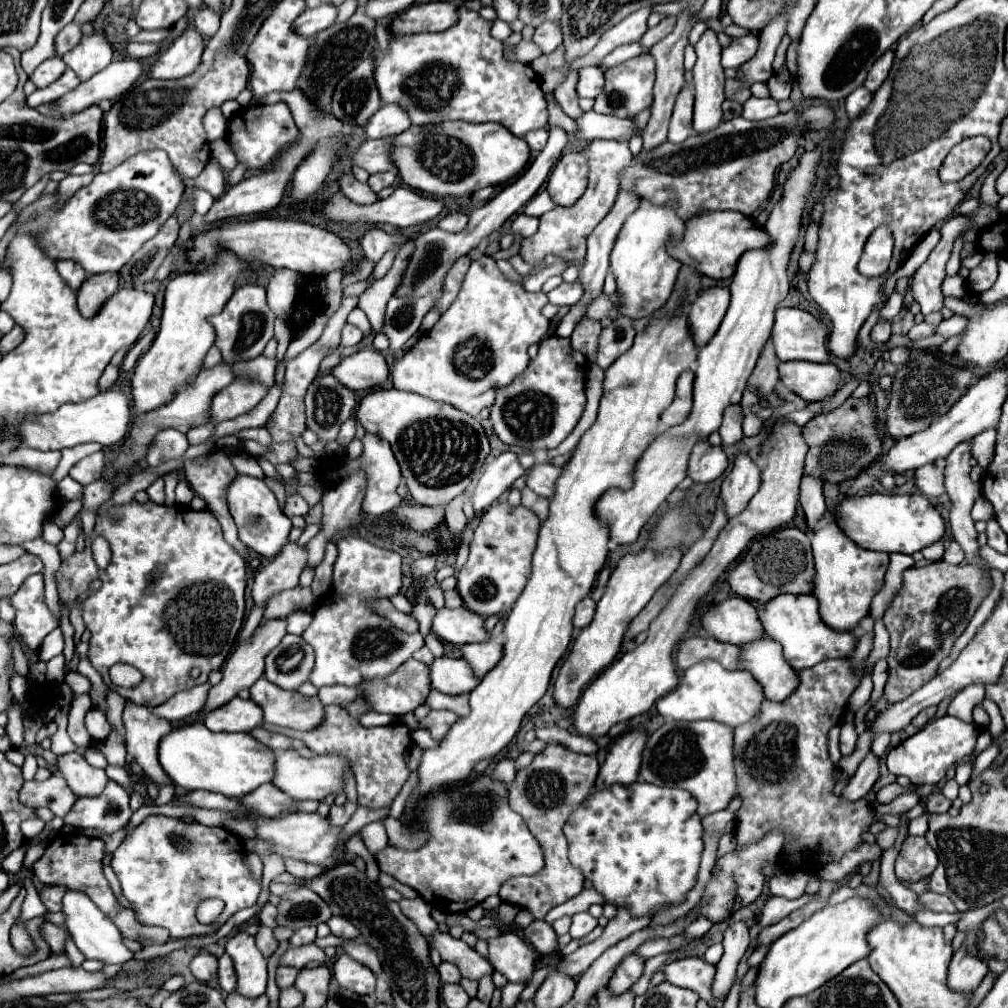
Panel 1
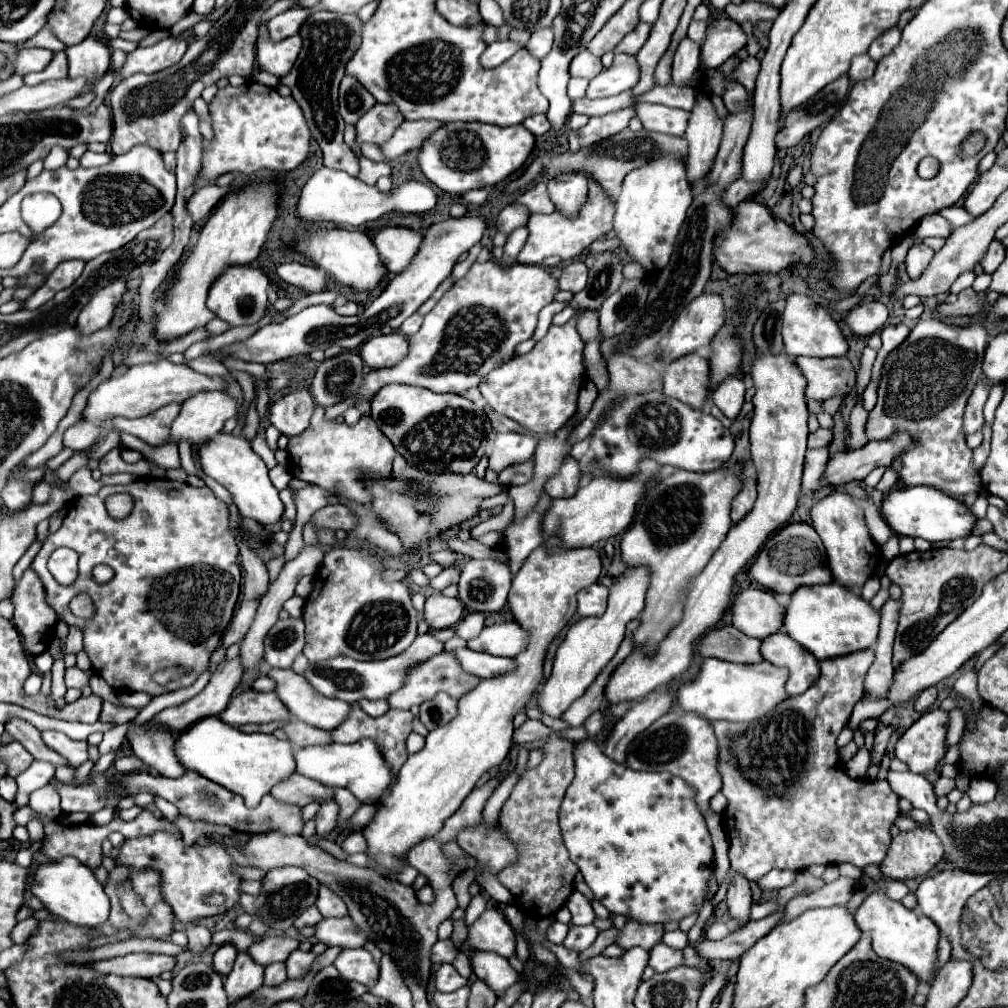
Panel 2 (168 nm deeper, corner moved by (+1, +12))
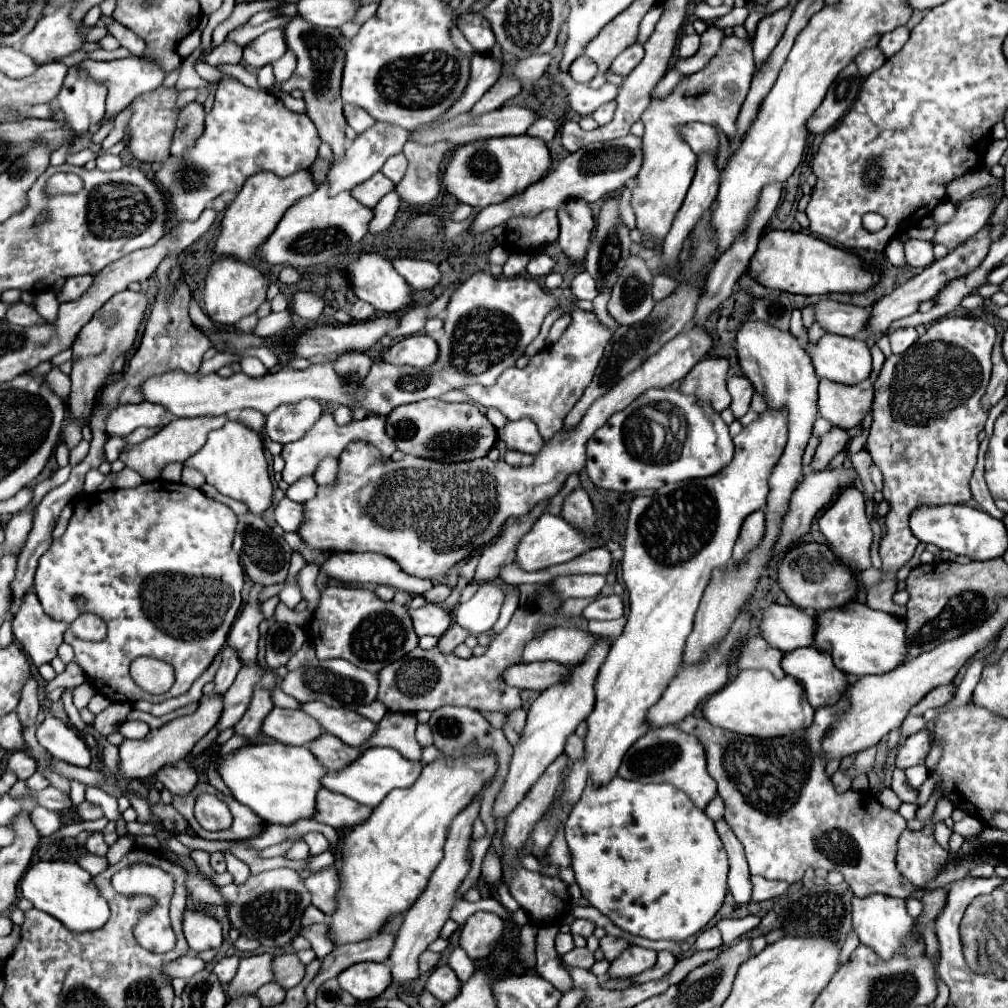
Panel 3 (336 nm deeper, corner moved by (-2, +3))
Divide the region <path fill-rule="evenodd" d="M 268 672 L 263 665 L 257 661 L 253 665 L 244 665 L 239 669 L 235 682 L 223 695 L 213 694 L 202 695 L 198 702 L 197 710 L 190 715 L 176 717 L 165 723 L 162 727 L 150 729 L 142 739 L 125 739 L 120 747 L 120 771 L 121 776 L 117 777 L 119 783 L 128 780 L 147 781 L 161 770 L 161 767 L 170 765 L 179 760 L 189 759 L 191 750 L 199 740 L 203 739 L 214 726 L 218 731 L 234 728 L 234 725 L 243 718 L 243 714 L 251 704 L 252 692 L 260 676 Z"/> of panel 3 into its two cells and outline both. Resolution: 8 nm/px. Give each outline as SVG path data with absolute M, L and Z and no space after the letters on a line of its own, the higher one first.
M257 661L253 665L244 665L239 669L235 682L223 694L223 712L217 722L219 732L234 728L234 725L243 718L248 704L251 704L254 687L264 672L268 672L268 670Z
M213 694L202 695L198 702L197 710L190 715L176 717L165 723L162 727L150 729L142 739L125 739L120 747L120 771L121 776L117 777L119 783L128 780L147 781L161 770L161 767L170 765L179 760L189 759L191 750L199 740L217 726L223 712L223 695Z

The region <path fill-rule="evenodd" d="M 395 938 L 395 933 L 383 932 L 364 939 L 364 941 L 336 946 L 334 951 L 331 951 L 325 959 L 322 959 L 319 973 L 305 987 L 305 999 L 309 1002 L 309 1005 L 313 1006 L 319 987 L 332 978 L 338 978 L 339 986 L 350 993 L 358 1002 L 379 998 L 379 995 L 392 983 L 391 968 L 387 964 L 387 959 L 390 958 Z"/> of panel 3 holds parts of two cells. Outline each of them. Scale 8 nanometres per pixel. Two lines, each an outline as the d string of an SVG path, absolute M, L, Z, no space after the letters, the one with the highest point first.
M383 932L355 943L336 946L325 959L315 978L305 987L305 999L313 1006L319 987L328 979L338 978L340 973L361 962L387 962L390 958L396 934Z
M387 962L357 963L342 971L338 976L338 982L356 1001L370 1001L379 998L391 985L391 968Z

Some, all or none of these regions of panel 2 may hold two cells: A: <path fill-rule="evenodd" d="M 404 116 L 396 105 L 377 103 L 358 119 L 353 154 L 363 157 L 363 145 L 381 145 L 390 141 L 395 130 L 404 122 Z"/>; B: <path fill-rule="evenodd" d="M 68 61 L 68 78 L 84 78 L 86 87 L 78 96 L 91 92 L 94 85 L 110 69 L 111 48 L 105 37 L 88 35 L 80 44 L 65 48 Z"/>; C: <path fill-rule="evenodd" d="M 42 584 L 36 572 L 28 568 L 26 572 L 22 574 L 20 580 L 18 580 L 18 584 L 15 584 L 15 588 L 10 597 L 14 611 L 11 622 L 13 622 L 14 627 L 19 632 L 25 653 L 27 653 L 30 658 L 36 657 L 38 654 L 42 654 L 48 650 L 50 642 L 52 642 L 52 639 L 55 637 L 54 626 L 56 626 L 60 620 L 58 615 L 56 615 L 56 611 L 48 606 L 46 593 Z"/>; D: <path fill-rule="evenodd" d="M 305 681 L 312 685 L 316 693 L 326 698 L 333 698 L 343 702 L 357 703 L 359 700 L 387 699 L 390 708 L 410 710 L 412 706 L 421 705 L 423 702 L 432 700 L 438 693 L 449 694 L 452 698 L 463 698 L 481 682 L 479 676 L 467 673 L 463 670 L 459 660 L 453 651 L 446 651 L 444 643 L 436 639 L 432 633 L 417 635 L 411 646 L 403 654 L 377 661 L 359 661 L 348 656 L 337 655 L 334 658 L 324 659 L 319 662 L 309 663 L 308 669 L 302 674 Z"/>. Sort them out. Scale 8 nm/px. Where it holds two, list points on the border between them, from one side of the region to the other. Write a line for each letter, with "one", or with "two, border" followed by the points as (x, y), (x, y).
A: one
B: one
C: one
D: two, border (444, 650), (417, 662), (403, 676), (400, 687), (394, 690), (387, 699)

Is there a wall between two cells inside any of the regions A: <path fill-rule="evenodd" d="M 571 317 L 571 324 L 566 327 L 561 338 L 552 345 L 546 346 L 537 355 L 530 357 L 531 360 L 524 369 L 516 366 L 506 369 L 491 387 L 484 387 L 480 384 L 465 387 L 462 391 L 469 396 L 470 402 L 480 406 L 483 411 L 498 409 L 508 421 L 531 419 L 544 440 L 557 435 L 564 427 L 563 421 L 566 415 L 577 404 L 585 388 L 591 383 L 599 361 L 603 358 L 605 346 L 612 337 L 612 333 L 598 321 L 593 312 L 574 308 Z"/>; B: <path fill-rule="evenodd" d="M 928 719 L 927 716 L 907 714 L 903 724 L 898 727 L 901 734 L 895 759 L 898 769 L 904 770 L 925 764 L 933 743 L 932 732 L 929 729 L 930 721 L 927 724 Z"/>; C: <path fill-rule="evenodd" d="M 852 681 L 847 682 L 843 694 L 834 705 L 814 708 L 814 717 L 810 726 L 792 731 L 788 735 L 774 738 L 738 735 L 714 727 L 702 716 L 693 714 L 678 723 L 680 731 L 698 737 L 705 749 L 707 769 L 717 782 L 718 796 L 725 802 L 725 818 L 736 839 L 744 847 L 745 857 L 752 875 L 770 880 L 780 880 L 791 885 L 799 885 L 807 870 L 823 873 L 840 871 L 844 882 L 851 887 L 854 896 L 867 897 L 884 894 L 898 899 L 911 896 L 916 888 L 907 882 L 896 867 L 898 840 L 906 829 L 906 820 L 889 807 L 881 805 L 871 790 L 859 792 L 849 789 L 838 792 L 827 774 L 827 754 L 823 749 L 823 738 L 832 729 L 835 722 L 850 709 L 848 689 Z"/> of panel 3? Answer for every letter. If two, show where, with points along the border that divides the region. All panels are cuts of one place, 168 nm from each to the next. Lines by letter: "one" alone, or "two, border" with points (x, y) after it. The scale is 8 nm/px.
A: one
B: two, border (928, 727), (923, 727), (900, 742)
C: one

